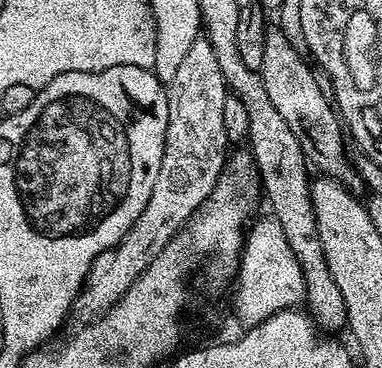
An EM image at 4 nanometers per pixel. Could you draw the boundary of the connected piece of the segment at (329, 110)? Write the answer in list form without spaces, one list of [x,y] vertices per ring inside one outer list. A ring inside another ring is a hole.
[[[271,26],[264,37],[264,61],[260,72],[264,89],[272,105],[276,105],[280,117],[284,117],[288,129],[292,129],[296,141],[300,141],[300,149],[305,153],[307,160],[315,168],[318,166],[323,176],[335,179],[349,191],[361,192],[364,187],[362,179],[354,168],[351,156],[346,156],[348,139],[344,134],[344,124],[331,96],[318,83],[319,76],[315,68],[308,59],[306,64],[305,58],[307,59],[307,56],[294,47],[288,37],[284,37],[281,27]]]

